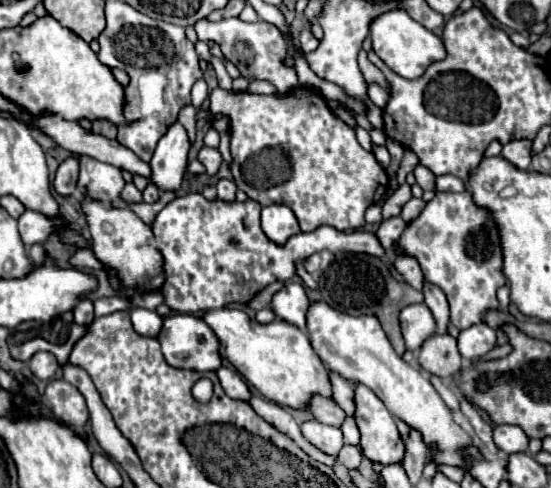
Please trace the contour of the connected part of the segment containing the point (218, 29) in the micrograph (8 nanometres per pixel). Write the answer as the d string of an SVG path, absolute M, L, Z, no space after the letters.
M238 17L222 19L218 23L210 23L206 19L200 19L194 25L194 29L196 29L200 41L216 41L222 47L224 57L240 69L244 79L248 79L248 81L270 81L282 93L290 93L300 85L294 67L284 65L284 59L288 57L288 47L286 47L282 33L272 23L266 23L266 21L244 23Z

